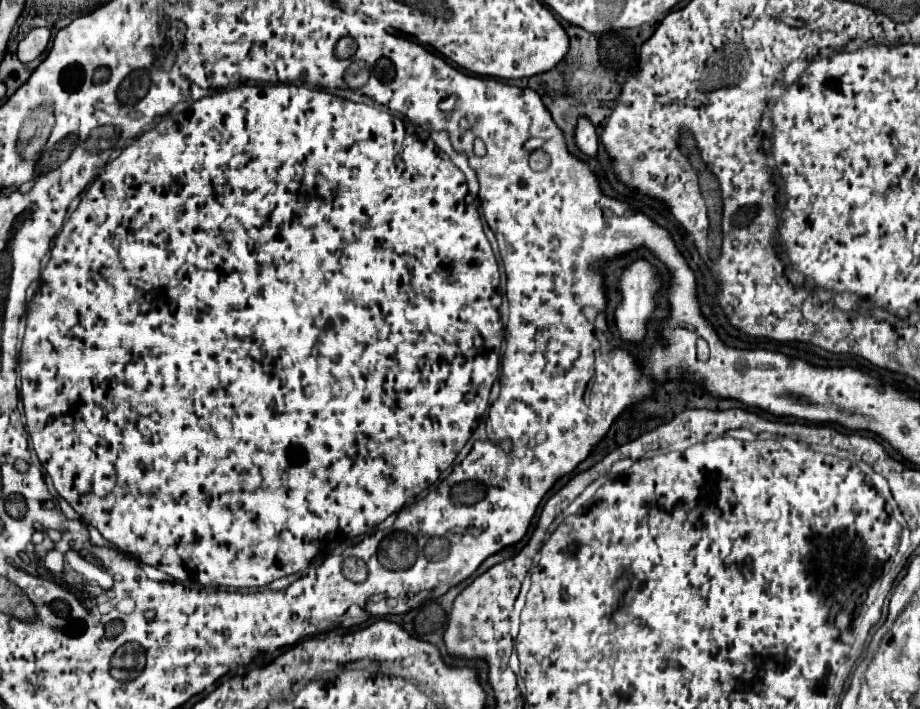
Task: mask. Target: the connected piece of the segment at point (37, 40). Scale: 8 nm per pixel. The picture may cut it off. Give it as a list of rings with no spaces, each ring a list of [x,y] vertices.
[[[48,27],[30,29],[30,33],[18,45],[18,59],[22,63],[34,61],[38,55],[44,53],[44,49],[48,47],[48,41],[50,41],[50,29]]]

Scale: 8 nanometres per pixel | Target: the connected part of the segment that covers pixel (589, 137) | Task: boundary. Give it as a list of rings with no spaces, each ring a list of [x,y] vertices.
[[[578,119],[578,127],[576,127],[576,147],[586,155],[586,157],[594,157],[598,151],[598,135],[594,125],[588,119]]]

